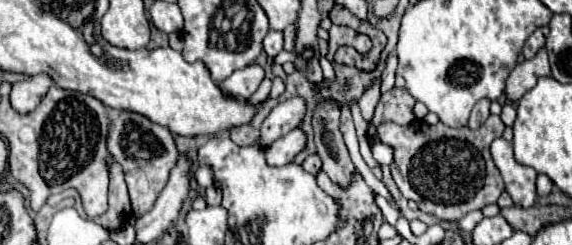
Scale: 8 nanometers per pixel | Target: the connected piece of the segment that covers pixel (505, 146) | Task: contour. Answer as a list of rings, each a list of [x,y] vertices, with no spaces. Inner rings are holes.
[[[499,137],[491,143],[491,157],[505,181],[505,191],[511,195],[513,203],[517,207],[535,205],[537,203],[537,187],[535,187],[537,173],[535,173],[535,169],[519,165],[513,159],[511,143],[505,141],[503,137]]]

